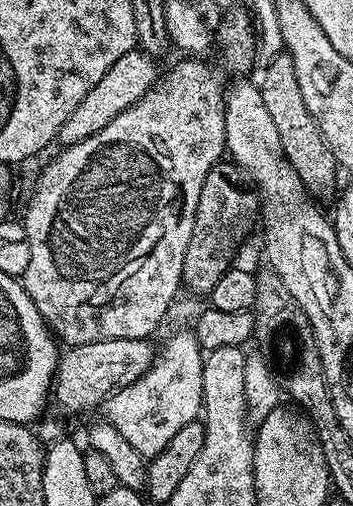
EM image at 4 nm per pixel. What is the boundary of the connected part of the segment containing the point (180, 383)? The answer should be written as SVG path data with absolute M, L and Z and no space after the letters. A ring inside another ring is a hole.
M185 329L173 335L153 360L153 367L139 381L119 389L105 400L104 410L109 410L107 421L119 429L140 455L157 455L183 425L198 418L201 401L201 361L203 352L193 336L192 330Z

